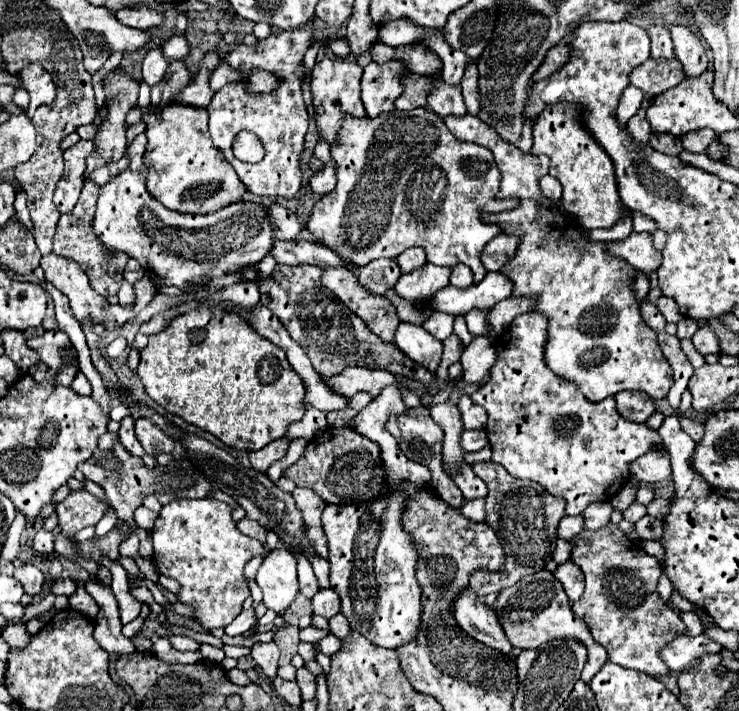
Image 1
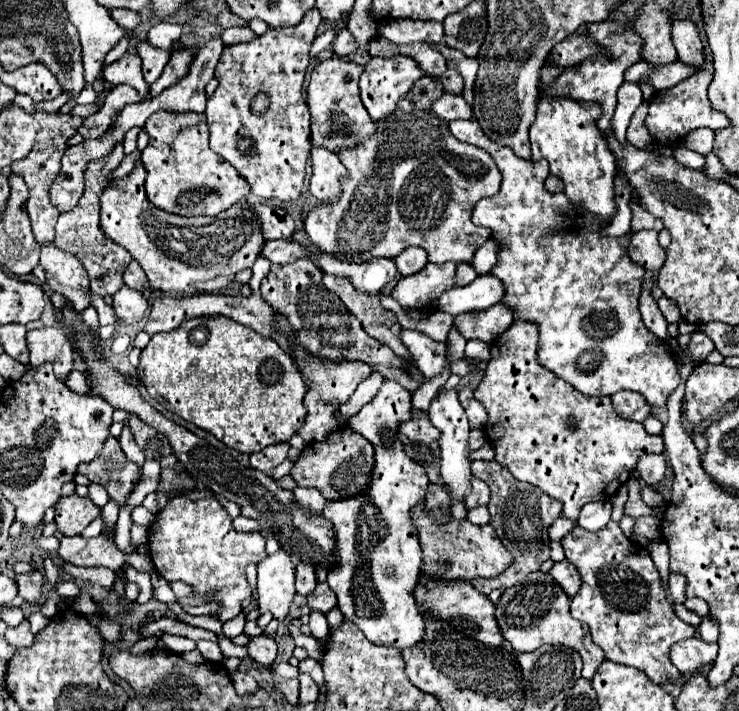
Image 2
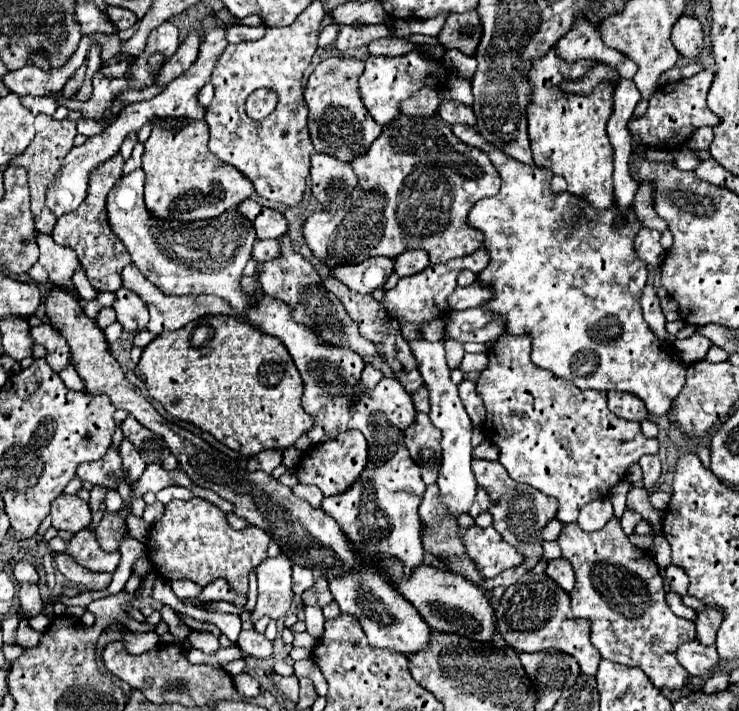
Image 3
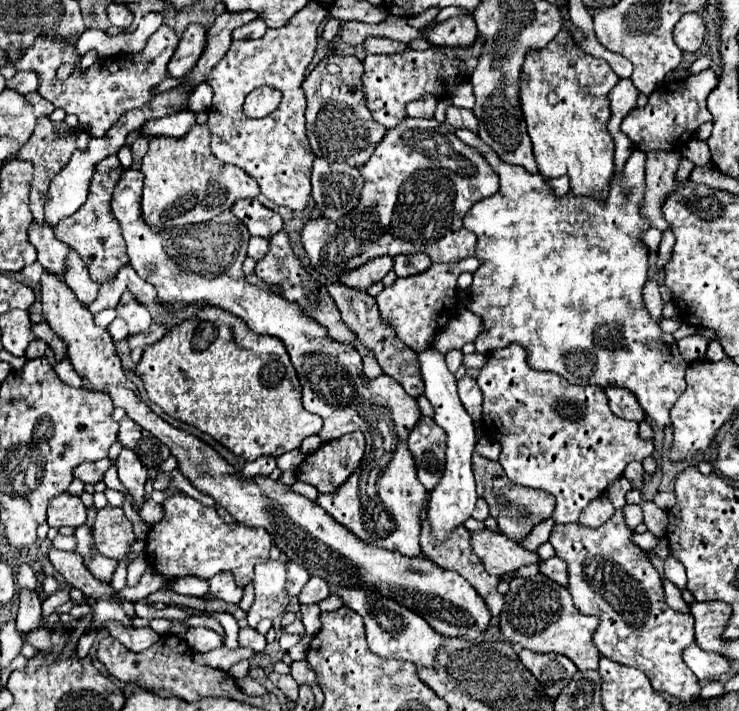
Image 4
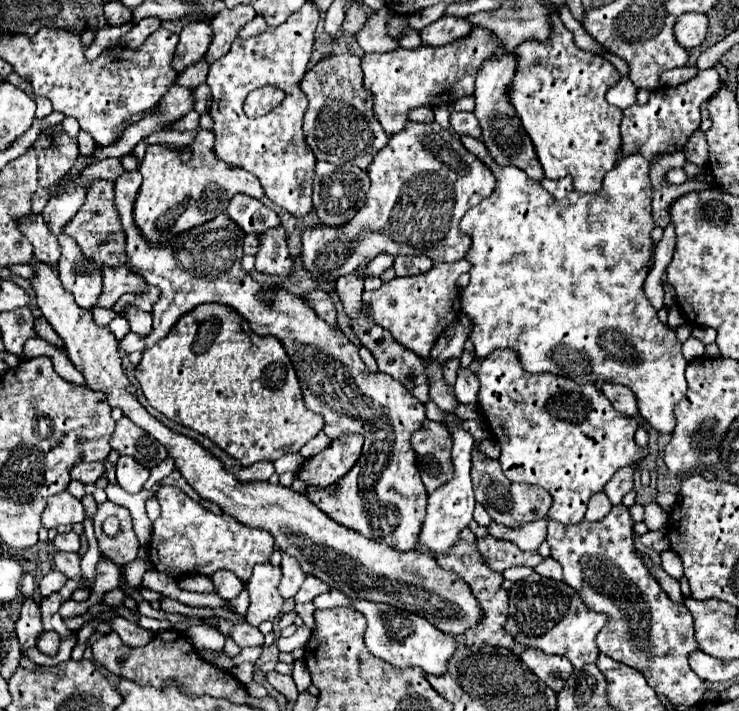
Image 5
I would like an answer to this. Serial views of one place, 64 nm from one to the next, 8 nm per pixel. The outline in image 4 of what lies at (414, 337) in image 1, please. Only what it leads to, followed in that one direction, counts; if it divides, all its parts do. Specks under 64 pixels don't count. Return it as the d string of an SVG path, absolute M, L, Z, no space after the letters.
M426 348L418 352L418 362L422 370L422 378L426 384L426 398L430 400L434 408L434 422L446 432L446 466L444 474L438 482L438 486L432 490L432 500L430 500L430 524L432 524L432 534L438 540L446 540L452 532L452 528L460 526L466 518L470 518L472 508L476 504L476 486L474 486L474 474L470 466L470 458L476 446L476 432L474 432L474 422L464 410L460 398L458 398L458 388L456 388L456 378L448 370L444 362L444 354L438 352L436 348Z

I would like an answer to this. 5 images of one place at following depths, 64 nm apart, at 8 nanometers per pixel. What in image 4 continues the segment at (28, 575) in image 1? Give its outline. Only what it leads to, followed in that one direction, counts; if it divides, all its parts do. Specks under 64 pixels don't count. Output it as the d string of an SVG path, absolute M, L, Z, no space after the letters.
M20 590L20 610L18 610L18 632L26 634L30 628L38 628L42 620L42 602L36 590Z

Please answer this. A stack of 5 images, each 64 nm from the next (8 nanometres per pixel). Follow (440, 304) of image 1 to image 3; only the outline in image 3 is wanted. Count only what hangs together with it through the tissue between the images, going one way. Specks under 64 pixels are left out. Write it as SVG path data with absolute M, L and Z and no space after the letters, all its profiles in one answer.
M474 282L466 288L456 288L450 296L448 296L448 306L450 310L468 310L468 308L476 308L476 306L484 306L492 300L494 290L482 282Z

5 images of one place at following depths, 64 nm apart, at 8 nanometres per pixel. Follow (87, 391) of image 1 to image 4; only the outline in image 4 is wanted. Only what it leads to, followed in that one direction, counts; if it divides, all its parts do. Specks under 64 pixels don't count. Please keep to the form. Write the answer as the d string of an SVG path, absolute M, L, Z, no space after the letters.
M64 360L64 364L54 364L52 368L58 372L58 376L60 376L60 380L62 380L62 382L66 382L66 384L68 384L68 386L72 386L72 388L82 388L80 376L78 376L78 374L76 374L76 370L72 368L70 360Z

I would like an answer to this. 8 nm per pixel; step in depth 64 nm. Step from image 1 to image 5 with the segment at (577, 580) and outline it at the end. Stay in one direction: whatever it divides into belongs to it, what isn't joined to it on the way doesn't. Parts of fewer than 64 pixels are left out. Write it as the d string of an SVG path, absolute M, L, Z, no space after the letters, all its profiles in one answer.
M546 558L542 564L538 564L534 568L540 576L546 576L546 578L552 578L552 580L562 580L562 566L554 560L554 558Z

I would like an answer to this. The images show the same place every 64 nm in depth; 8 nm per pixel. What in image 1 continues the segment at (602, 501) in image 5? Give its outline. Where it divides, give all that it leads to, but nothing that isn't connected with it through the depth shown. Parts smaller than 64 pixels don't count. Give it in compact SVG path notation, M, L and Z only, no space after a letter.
M590 504L584 510L584 518L586 518L586 528L590 530L598 530L604 524L610 522L610 514L612 514L612 506L610 504Z

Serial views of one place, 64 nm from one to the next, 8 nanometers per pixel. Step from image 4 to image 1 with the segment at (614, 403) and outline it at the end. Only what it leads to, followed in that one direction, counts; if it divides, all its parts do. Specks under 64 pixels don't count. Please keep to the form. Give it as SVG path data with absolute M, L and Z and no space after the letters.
M618 392L616 396L618 412L632 422L646 422L654 412L654 400L646 392Z

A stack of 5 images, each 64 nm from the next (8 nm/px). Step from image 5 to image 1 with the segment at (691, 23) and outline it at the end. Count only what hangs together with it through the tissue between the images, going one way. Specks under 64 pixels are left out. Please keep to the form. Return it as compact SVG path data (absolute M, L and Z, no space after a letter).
M672 26L670 34L674 40L674 56L682 62L684 74L688 78L704 74L708 66L708 56L702 40L688 26Z

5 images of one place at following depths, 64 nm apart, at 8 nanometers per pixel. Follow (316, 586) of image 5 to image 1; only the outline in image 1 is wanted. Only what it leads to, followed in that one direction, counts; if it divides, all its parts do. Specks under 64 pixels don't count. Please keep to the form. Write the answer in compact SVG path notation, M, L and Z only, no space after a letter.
M322 588L312 598L312 608L314 608L314 614L330 620L332 616L336 616L340 612L340 596L332 588Z

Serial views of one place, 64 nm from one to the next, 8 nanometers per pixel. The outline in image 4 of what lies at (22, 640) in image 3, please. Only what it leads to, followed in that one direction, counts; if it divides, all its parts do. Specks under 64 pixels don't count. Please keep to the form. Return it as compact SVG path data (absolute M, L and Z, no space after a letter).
M34 628L30 634L24 636L24 642L34 646L36 650L46 650L50 646L50 630L48 628Z

